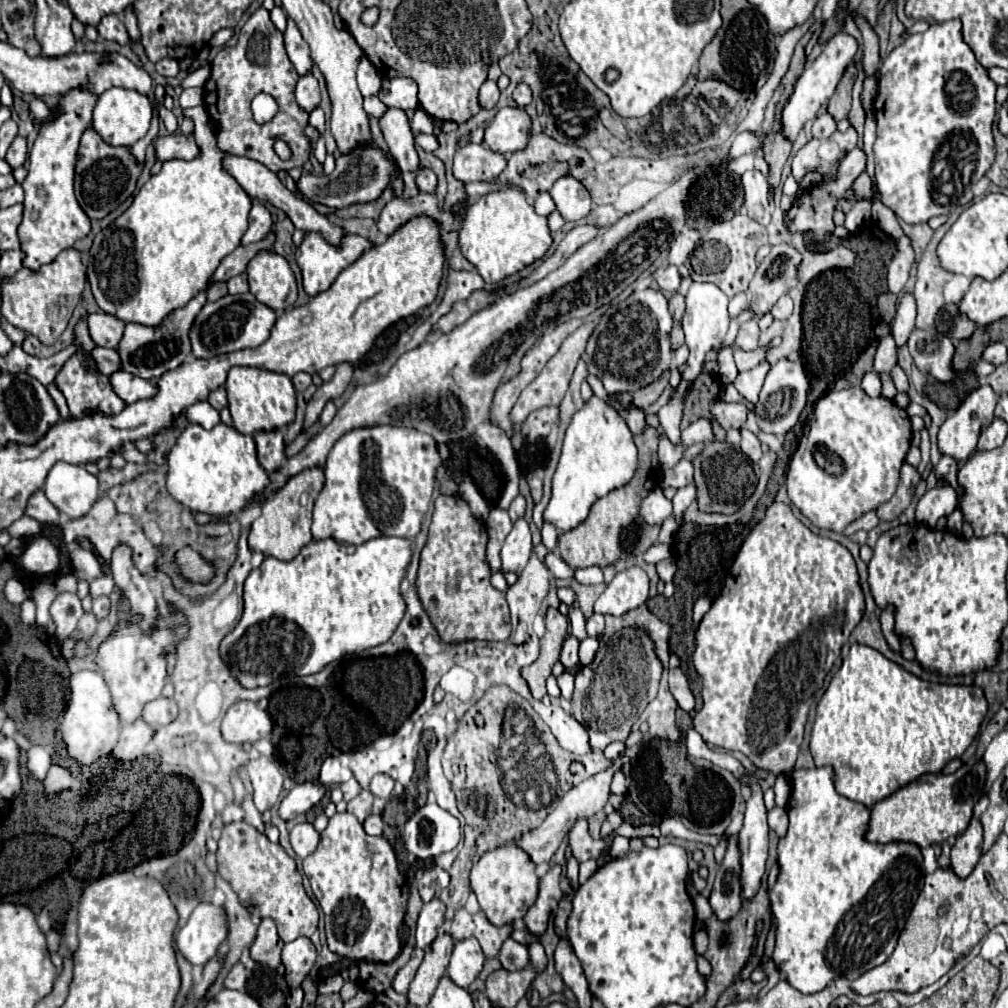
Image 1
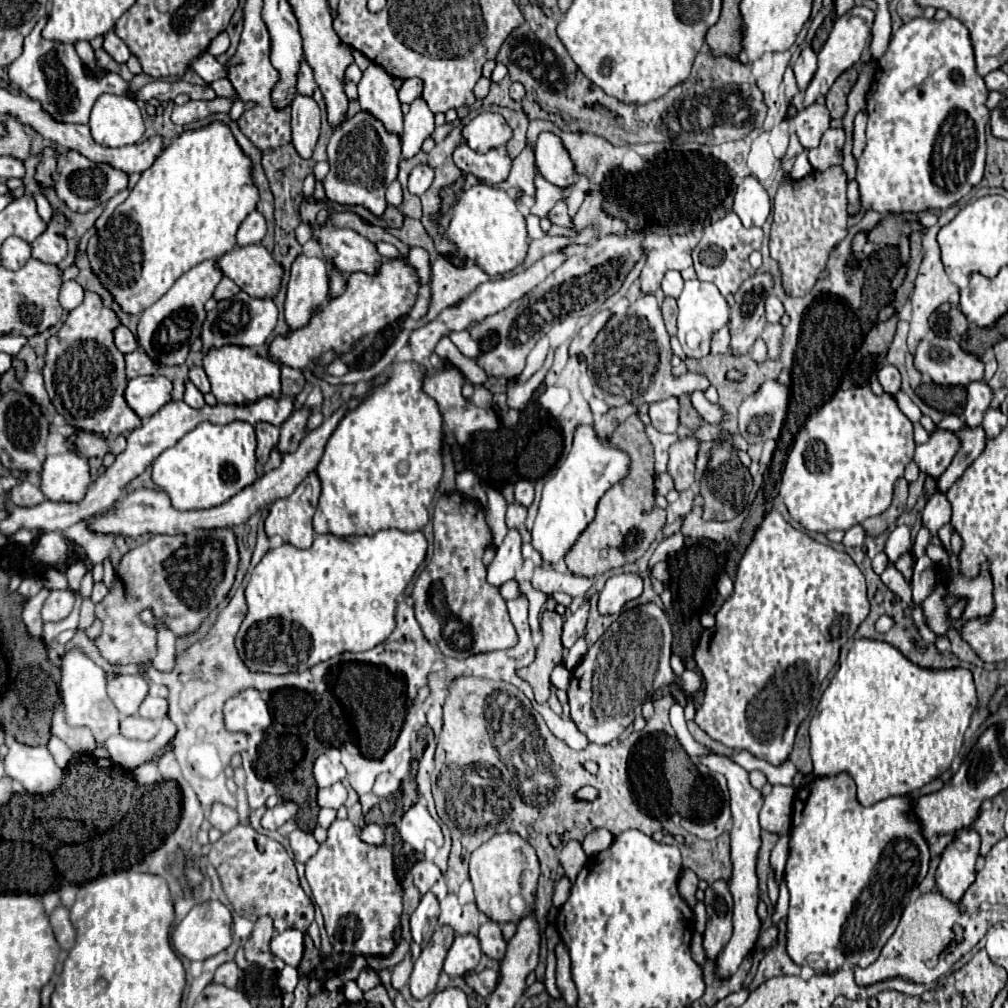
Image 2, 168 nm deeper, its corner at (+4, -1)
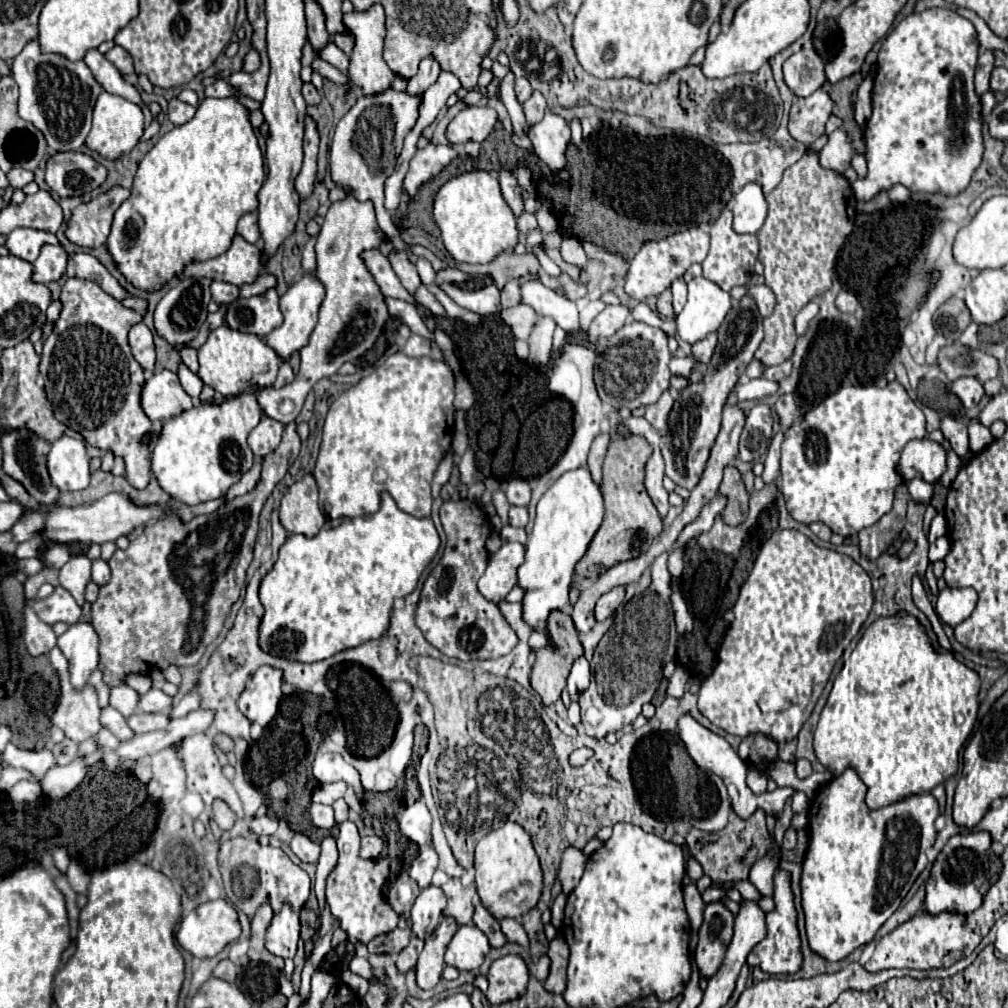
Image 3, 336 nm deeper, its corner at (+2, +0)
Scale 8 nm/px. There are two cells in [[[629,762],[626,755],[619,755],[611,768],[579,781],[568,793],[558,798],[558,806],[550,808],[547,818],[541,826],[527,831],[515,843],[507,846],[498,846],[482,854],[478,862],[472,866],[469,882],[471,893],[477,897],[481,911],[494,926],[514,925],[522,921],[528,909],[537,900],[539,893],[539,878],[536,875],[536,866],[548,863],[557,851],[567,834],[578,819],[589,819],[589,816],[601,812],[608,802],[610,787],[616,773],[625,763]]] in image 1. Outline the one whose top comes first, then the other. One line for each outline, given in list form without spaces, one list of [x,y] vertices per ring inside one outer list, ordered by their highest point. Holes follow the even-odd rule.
[[[619,755],[615,758],[615,763],[611,768],[607,768],[603,772],[597,773],[579,781],[577,785],[574,785],[568,793],[558,798],[558,806],[556,808],[550,808],[547,818],[542,821],[541,826],[534,830],[527,831],[519,839],[515,839],[515,845],[524,849],[530,858],[538,865],[542,863],[548,863],[552,856],[557,851],[558,846],[561,845],[567,834],[573,828],[573,824],[578,819],[589,819],[589,816],[601,812],[608,802],[608,796],[610,794],[610,787],[616,773],[625,763],[629,762],[629,758],[626,755]]]
[[[515,843],[484,852],[472,866],[469,875],[471,893],[477,897],[481,911],[484,911],[490,923],[505,926],[516,924],[514,920],[523,920],[539,893],[536,866],[530,855]]]

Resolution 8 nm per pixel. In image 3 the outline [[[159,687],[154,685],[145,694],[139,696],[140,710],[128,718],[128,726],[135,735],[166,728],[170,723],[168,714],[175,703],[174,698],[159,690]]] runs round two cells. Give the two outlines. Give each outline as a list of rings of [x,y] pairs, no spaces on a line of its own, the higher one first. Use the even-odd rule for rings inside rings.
[[[154,685],[145,694],[139,696],[138,712],[156,713],[163,712],[169,714],[171,707],[174,705],[174,698],[166,695],[165,692],[159,690],[158,685]]]
[[[141,713],[132,714],[128,718],[128,726],[134,731],[135,735],[153,732],[166,728],[170,723],[170,717],[167,713]]]

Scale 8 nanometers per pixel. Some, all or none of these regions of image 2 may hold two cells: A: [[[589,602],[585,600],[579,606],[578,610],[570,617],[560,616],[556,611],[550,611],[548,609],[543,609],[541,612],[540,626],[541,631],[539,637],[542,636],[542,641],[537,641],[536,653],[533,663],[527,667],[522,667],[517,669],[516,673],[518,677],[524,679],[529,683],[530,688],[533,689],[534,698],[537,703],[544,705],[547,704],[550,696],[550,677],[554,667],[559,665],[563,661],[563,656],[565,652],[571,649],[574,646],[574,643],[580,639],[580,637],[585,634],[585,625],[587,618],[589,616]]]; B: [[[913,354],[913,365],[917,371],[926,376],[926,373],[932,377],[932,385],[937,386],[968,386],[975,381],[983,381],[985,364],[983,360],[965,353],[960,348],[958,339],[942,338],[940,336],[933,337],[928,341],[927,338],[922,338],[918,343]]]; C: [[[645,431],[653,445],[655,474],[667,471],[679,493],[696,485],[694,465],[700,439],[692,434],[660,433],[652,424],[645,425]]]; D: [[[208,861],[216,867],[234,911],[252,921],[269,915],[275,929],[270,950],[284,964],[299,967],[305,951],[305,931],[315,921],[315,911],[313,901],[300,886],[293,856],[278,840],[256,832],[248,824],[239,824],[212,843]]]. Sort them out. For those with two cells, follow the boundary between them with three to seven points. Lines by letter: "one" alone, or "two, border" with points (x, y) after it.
A: two, border (564, 617), (560, 641), (565, 651)
B: one
C: two, border (680, 435), (667, 450), (667, 470)
D: two, border (275, 932), (282, 932), (290, 928), (304, 932)

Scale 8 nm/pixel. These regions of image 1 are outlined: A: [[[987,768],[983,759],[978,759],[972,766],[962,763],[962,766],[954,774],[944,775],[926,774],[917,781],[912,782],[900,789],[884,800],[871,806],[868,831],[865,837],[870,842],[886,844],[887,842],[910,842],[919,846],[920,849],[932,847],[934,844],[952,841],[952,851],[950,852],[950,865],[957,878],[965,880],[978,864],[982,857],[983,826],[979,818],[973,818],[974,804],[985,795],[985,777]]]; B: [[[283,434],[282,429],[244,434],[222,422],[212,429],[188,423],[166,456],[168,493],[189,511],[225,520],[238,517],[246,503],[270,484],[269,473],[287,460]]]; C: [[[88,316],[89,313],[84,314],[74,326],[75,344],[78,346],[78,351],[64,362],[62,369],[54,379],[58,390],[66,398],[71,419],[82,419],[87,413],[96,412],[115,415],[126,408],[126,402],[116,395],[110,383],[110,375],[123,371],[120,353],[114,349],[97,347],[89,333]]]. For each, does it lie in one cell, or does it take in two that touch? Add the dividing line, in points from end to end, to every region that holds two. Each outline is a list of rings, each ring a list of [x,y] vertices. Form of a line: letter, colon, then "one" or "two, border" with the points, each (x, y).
A: two, border (972, 817), (965, 830), (951, 840)
B: two, border (253, 435), (257, 460), (268, 473)
C: two, border (96, 346), (90, 352), (90, 355), (95, 365), (109, 377)

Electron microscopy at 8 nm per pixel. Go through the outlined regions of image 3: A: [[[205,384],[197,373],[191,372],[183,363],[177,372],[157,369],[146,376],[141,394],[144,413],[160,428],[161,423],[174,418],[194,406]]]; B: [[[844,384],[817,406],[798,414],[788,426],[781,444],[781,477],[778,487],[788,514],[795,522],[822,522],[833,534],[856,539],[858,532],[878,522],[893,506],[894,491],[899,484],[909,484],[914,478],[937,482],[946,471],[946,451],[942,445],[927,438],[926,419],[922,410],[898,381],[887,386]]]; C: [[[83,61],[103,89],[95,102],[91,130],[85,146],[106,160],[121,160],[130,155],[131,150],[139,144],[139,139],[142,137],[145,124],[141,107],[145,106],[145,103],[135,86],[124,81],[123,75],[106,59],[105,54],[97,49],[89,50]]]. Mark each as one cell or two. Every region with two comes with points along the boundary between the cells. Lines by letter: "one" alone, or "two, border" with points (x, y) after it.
A: two, border (175, 372), (181, 387), (194, 401)
B: two, border (926, 437), (912, 439), (899, 453), (895, 470), (903, 482)
C: two, border (103, 91), (116, 93), (141, 106)

